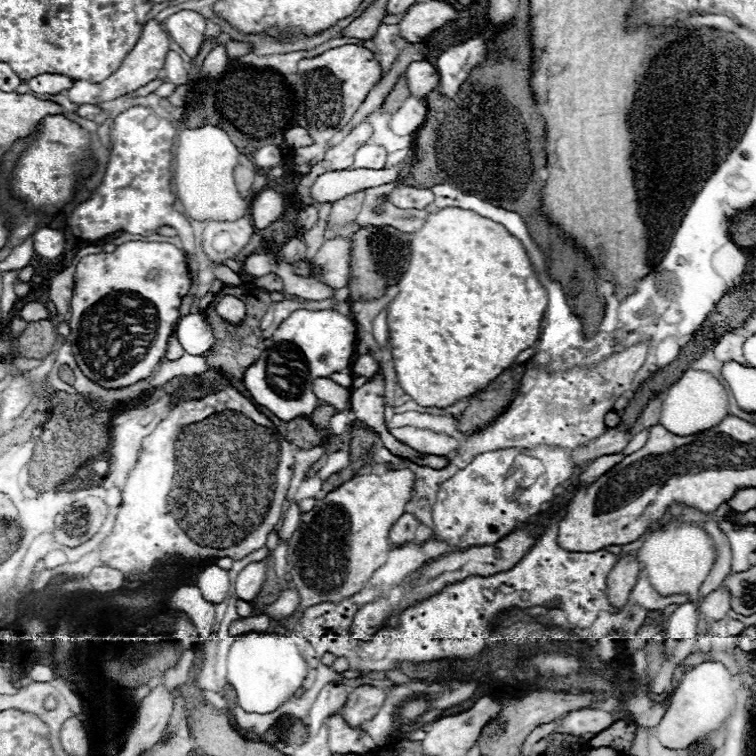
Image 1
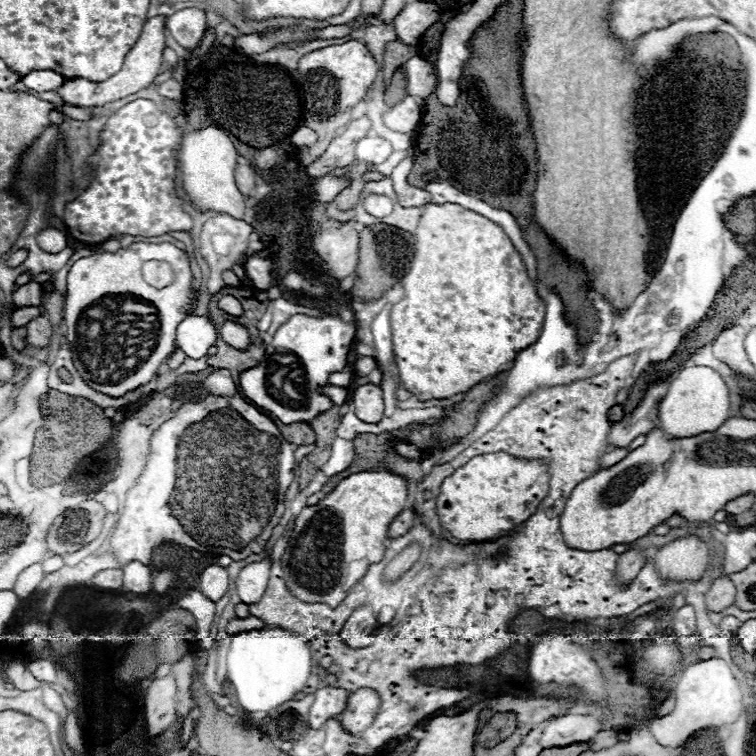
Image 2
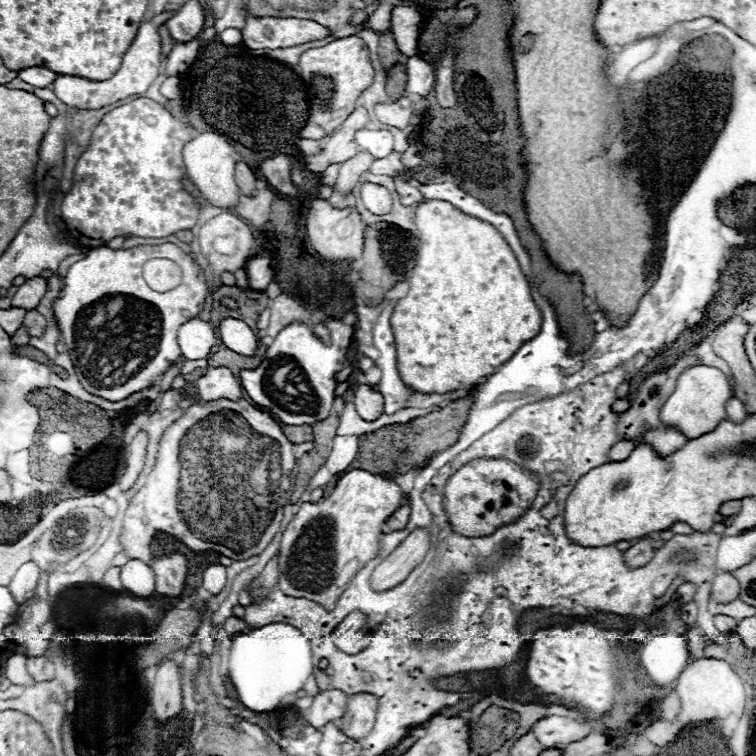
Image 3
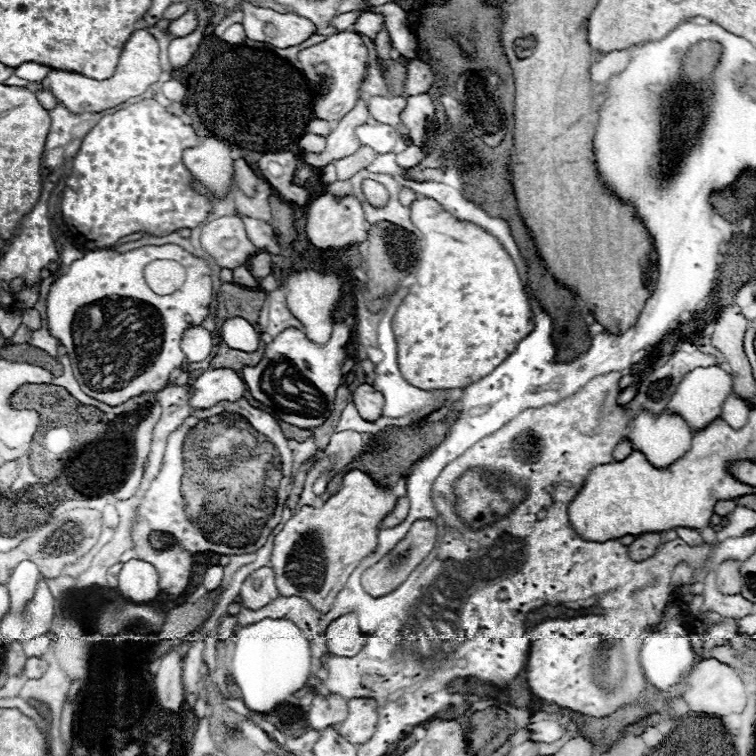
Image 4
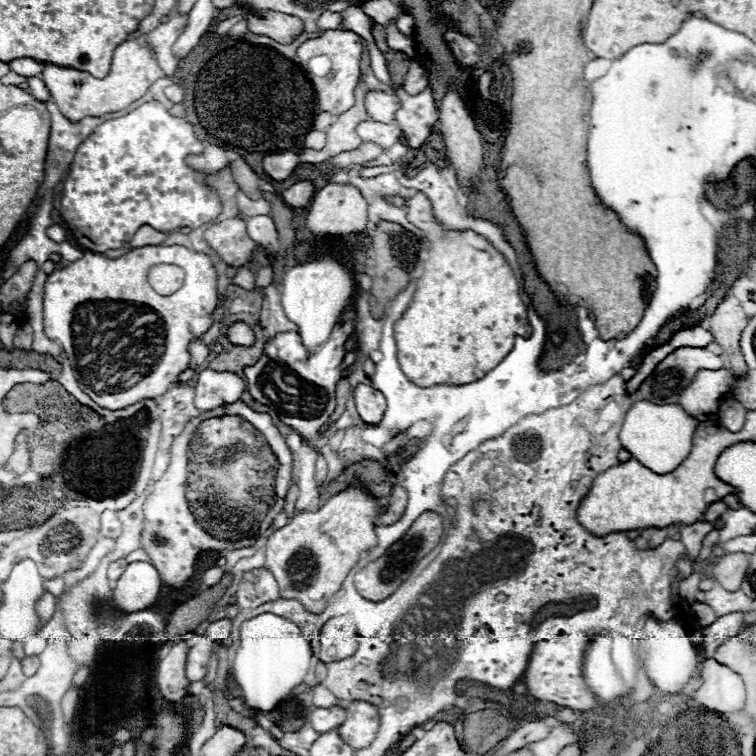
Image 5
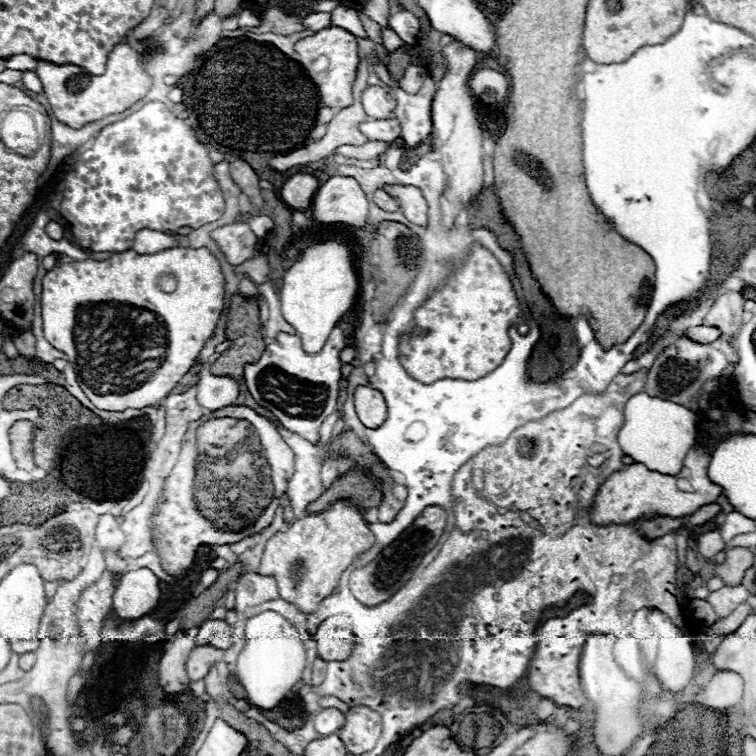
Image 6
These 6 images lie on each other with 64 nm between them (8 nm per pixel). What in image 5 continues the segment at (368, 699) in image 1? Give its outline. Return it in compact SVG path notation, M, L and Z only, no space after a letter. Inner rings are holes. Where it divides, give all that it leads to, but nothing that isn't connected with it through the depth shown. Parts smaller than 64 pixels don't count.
M350 702L346 704L346 720L336 732L342 736L342 740L346 740L346 744L350 744L350 748L362 750L372 744L378 728L380 716L372 704Z

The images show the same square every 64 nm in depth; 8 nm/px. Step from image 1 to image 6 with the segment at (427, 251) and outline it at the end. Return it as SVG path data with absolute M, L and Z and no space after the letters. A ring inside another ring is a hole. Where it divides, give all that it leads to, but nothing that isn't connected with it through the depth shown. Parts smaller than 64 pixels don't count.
M386 184L386 186L384 186L384 192L386 192L388 196L392 196L392 198L398 200L400 210L404 212L404 216L406 216L410 222L414 222L414 224L418 224L418 226L426 226L428 204L426 204L426 200L424 200L424 196L422 196L422 192L420 192L418 188L414 188L414 186L404 186L404 184L394 184L394 186ZM474 244L472 254L468 256L466 264L448 280L448 284L434 292L434 296L414 314L416 326L422 330L430 330L430 334L420 338L402 338L402 364L408 374L424 384L442 380L442 378L464 378L464 380L478 380L492 372L510 350L510 336L508 328L518 324L522 318L520 304L516 300L516 292L508 274L502 270L500 262L480 244Z

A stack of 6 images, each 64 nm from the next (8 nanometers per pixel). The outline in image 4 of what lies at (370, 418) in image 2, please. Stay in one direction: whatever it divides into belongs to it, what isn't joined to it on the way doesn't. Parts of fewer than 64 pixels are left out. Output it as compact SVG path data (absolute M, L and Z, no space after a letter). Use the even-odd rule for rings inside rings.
M360 384L354 390L354 406L358 410L358 414L366 420L366 422L374 422L382 416L382 408L384 408L384 398L378 390L374 390L370 384Z

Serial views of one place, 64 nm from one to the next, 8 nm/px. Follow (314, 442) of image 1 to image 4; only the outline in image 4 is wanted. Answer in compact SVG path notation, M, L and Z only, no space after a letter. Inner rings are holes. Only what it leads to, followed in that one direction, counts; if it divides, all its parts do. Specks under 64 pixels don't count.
M284 422L280 428L282 428L282 432L284 432L286 438L294 438L294 440L298 440L298 442L304 442L304 440L308 440L308 438L312 436L310 430L302 430L302 428L290 426L290 424L286 424L286 422Z

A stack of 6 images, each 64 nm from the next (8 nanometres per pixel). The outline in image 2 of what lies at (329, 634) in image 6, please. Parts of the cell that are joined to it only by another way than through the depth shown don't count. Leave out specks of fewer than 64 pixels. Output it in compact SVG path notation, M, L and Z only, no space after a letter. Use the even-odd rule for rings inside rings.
M362 606L352 612L338 638L350 648L364 648L370 644L370 638L376 630L378 630L376 612L372 612L368 606Z

